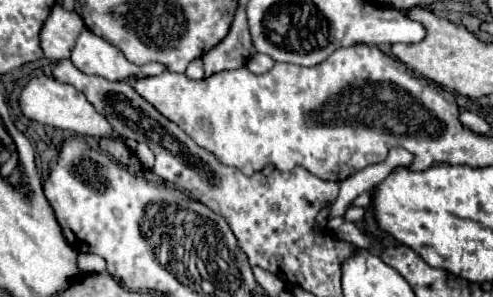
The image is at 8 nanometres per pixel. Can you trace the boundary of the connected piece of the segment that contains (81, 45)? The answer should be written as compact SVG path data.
M83 29L79 33L69 59L83 73L99 75L109 81L129 81L131 77L153 77L165 71L165 65L157 61L141 67L129 63L115 45L109 45L109 41L105 41L103 37L89 33L89 29Z

